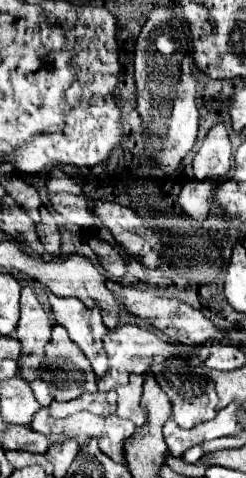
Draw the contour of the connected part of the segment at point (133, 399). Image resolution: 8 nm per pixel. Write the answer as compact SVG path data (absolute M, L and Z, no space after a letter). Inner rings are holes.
M133 374L127 384L115 388L117 394L119 394L117 416L133 420L135 426L143 426L145 424L145 412L141 408L143 382L145 382L145 374Z

